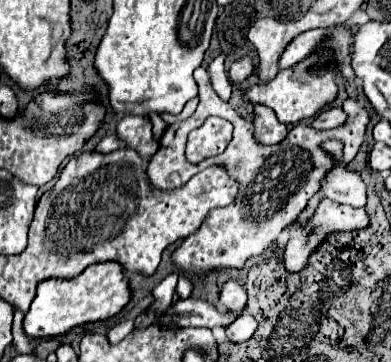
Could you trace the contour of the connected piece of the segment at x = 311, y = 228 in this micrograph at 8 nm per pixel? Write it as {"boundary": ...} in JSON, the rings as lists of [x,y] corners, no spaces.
{"boundary":[[[321,198],[317,210],[313,212],[313,216],[305,224],[295,220],[295,222],[291,222],[287,226],[289,240],[283,246],[283,250],[281,250],[281,258],[283,258],[285,270],[289,274],[297,274],[297,272],[305,270],[307,264],[309,264],[309,256],[319,248],[319,244],[323,244],[327,240],[329,234],[333,234],[333,232],[353,232],[353,230],[367,228],[367,226],[369,226],[369,214],[363,208],[353,208],[353,206],[345,206],[345,204],[337,204],[333,200]]]}

